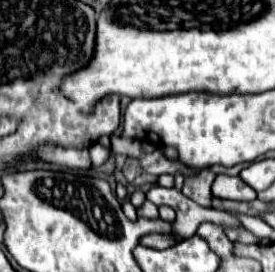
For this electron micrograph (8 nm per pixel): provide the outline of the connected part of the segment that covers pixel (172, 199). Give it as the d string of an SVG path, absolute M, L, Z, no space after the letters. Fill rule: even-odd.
M154 185L148 193L146 193L148 201L152 201L154 205L168 205L176 211L176 219L174 223L174 231L172 232L178 238L189 238L196 233L198 225L202 225L204 221L212 221L212 223L232 223L238 225L240 221L224 211L216 211L216 209L204 209L198 203L194 203L192 199L188 199L186 195L182 195L182 191L178 189L166 189L166 187L158 187Z

